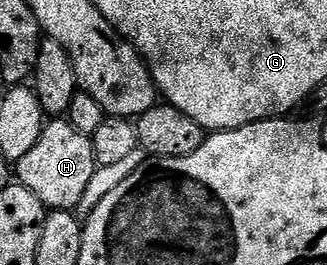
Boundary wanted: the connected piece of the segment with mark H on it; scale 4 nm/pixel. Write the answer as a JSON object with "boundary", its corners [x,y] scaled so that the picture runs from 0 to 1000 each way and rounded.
{"boundary":[[[168,445],[153,457],[156,472],[135,491],[119,513],[119,532],[95,543],[89,581],[76,581],[76,596],[52,608],[58,634],[55,691],[70,694],[89,717],[101,717],[101,732],[113,732],[113,747],[147,789],[156,792],[229,792],[239,789],[248,762],[248,732],[260,732],[260,717],[272,706],[272,672],[284,672],[297,630],[291,611],[291,570],[278,547],[275,513],[248,506],[202,445]]]}

